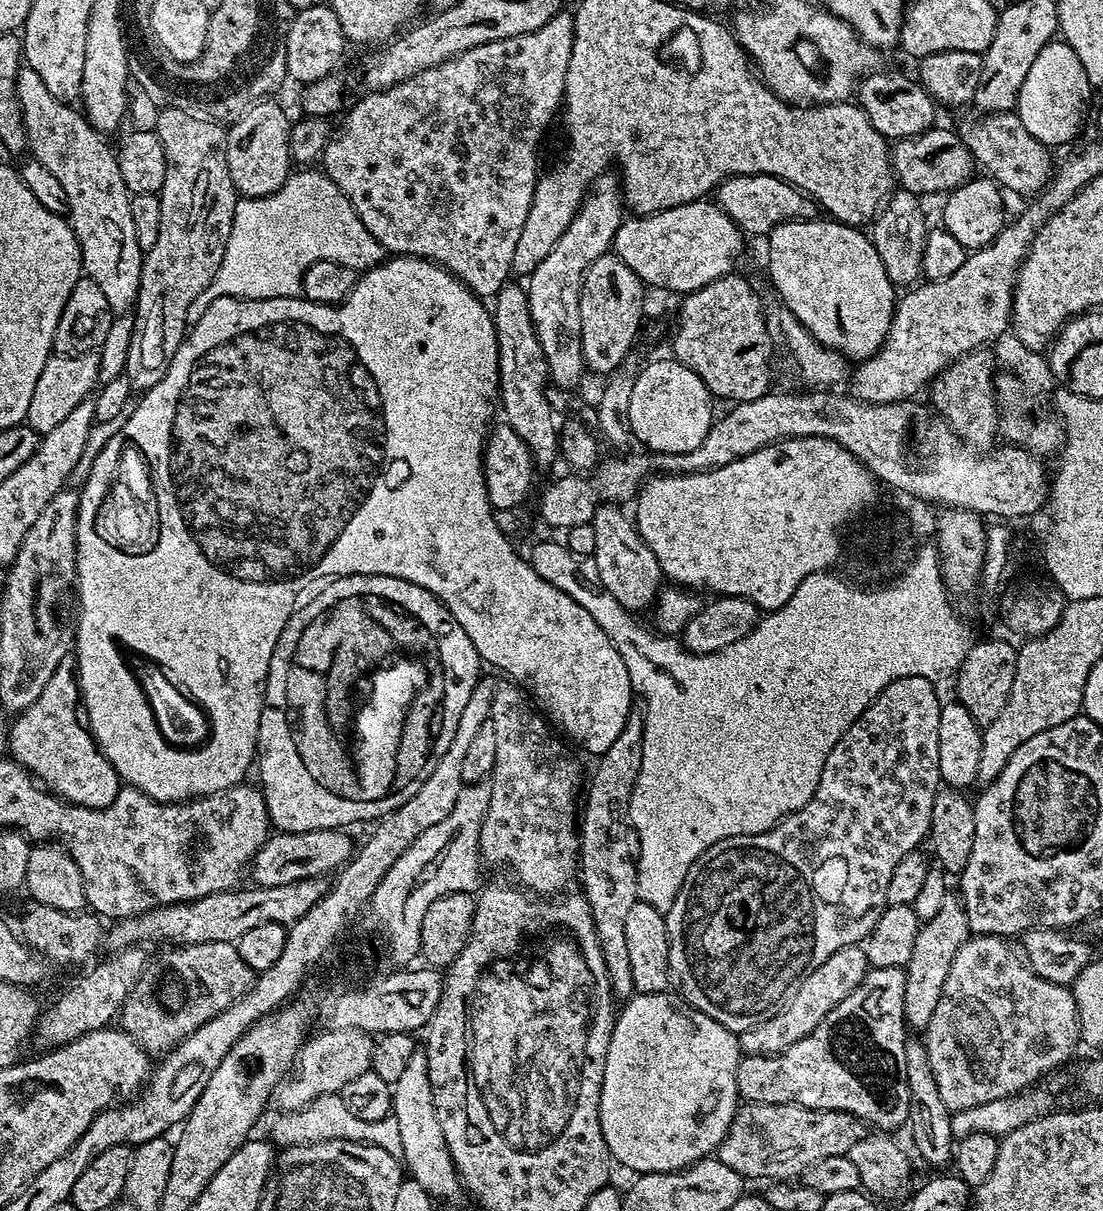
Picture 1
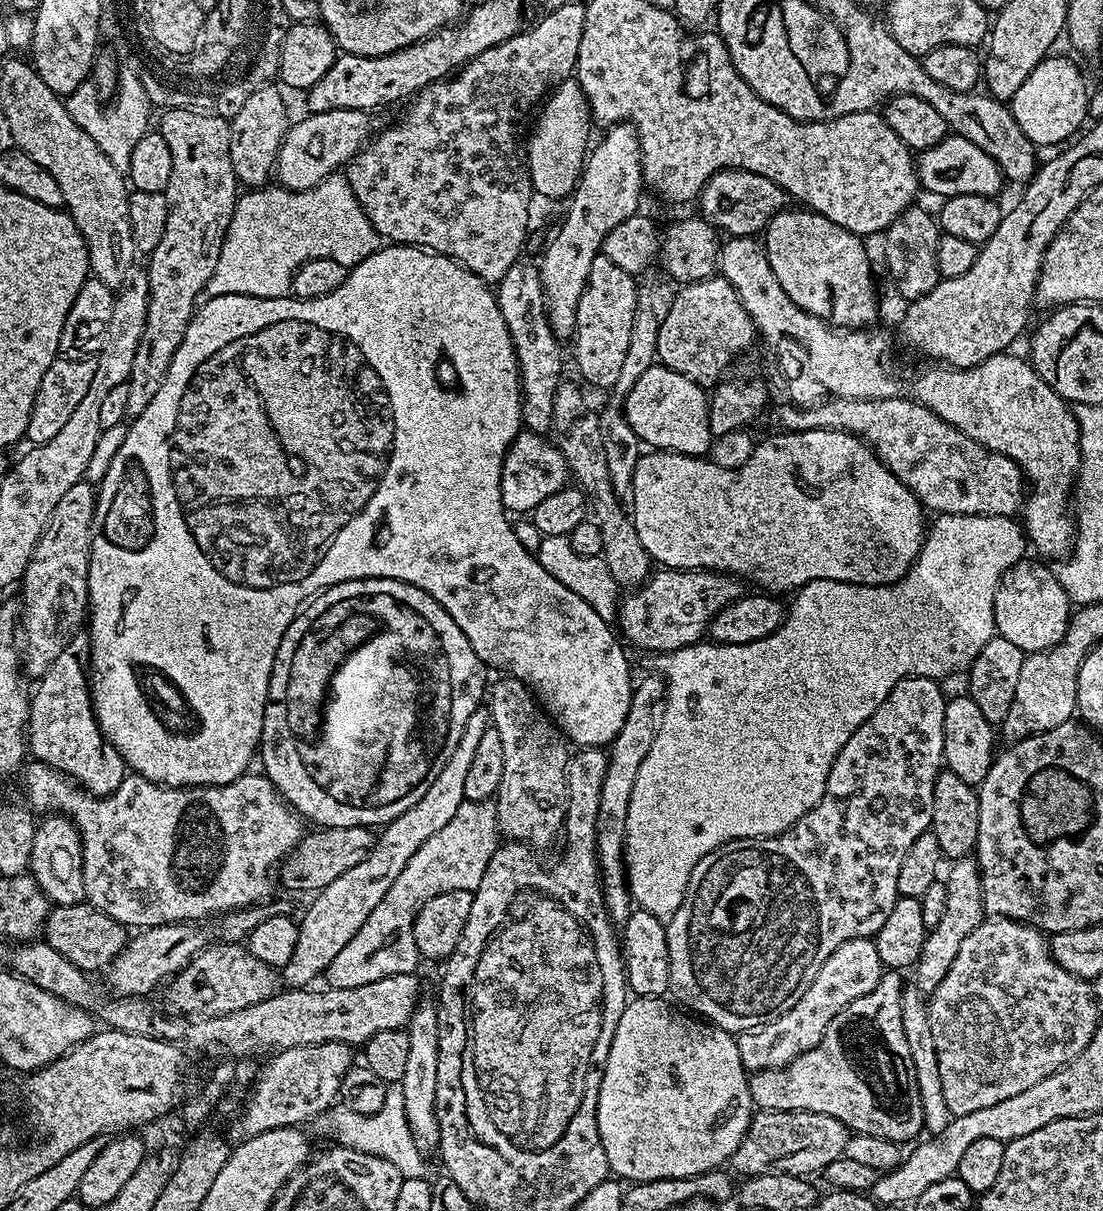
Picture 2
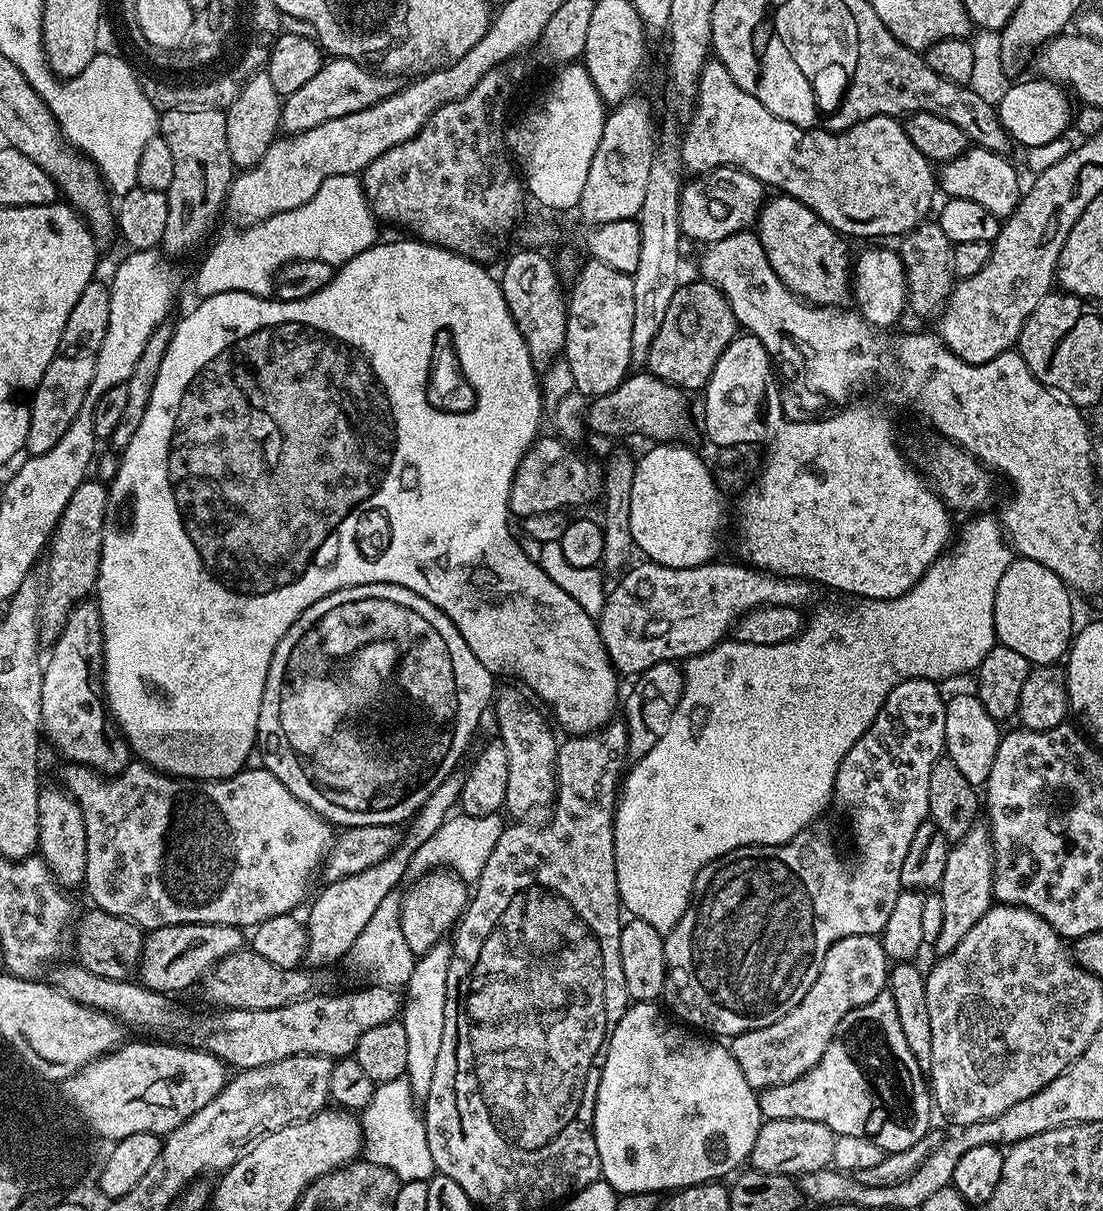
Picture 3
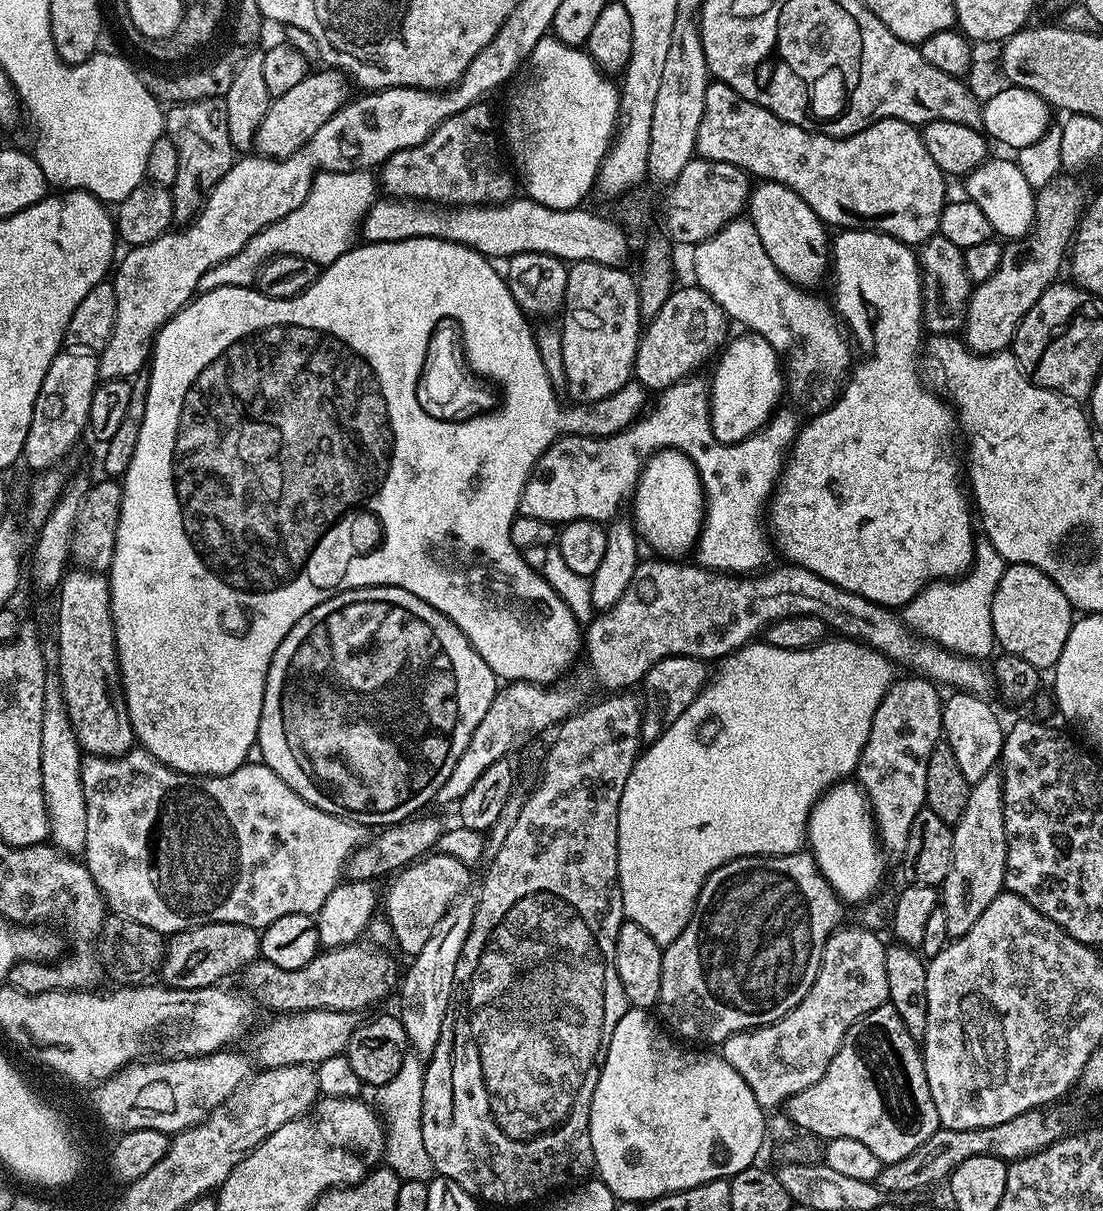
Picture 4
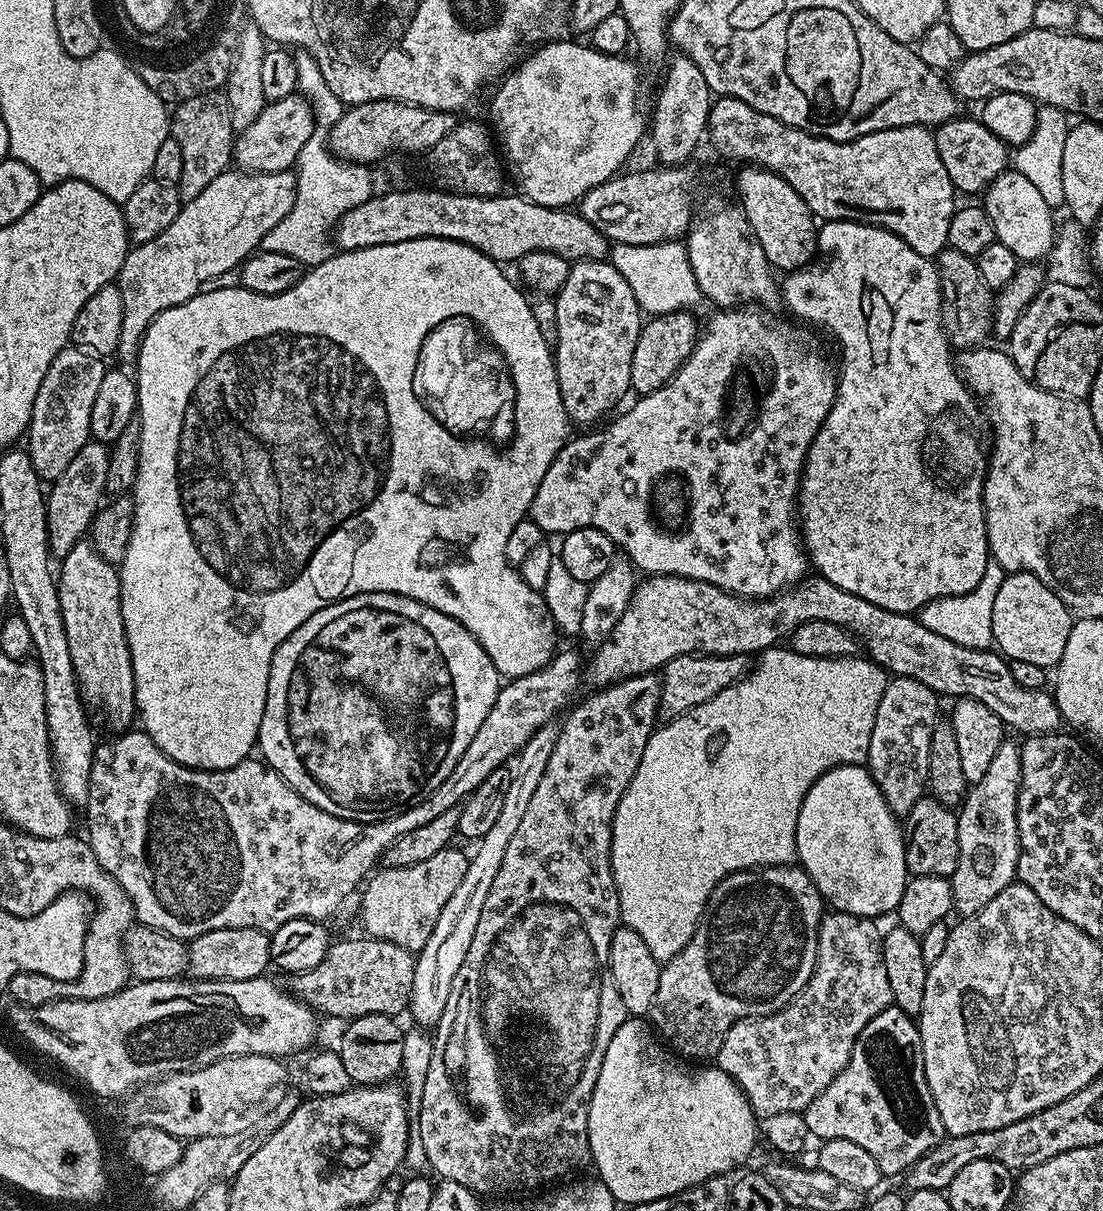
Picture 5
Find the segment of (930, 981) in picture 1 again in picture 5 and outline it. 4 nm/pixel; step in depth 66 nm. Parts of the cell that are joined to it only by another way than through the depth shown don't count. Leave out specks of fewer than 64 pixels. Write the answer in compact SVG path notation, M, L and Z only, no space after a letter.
M1001 739L998 750L994 750L994 759L991 760L990 766L986 770L986 774L982 778L978 778L976 784L971 785L967 789L967 795L963 799L963 803L959 805L956 821L958 822L958 866L954 870L954 874L950 877L952 881L952 906L961 917L973 916L978 914L978 910L982 910L982 906L986 906L986 902L990 902L990 898L998 898L998 894L1002 890L1006 890L1006 886L1010 886L1017 879L1016 871L1018 870L1018 862L1020 861L1020 835L1018 834L1018 814L1016 813L1016 795L1020 789L1020 771L1022 770L1022 762L1020 761L1020 744L1017 741Z

